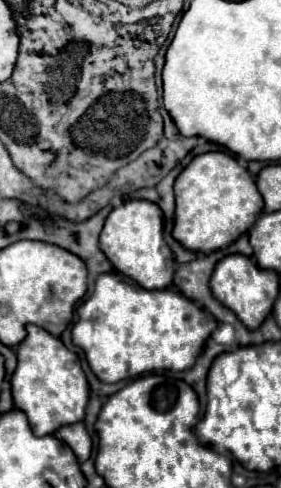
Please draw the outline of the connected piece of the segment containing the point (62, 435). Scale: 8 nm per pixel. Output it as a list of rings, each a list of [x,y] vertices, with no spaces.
[[[73,423],[71,427],[61,427],[59,431],[55,431],[55,437],[59,441],[67,443],[73,449],[79,463],[89,459],[89,455],[91,455],[91,437],[85,431],[83,423]]]

